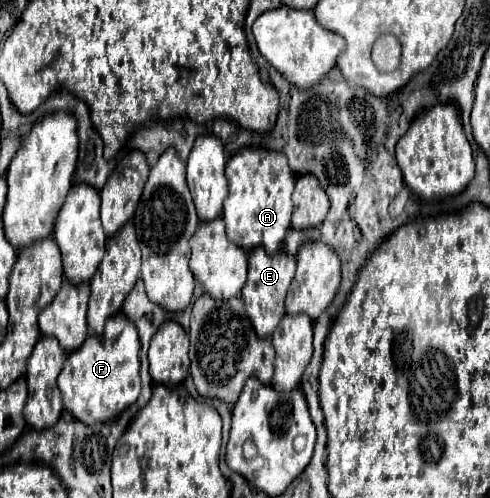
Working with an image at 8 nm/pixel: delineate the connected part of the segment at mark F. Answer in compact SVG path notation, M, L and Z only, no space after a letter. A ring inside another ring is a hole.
M118 312L116 316L112 316L106 322L104 334L88 336L88 340L76 350L70 352L64 368L58 376L58 388L62 392L64 398L64 408L80 422L84 424L94 424L94 422L108 422L112 418L116 418L122 410L126 410L130 404L136 402L138 394L140 394L140 342L138 342L138 332L136 326L122 314Z

